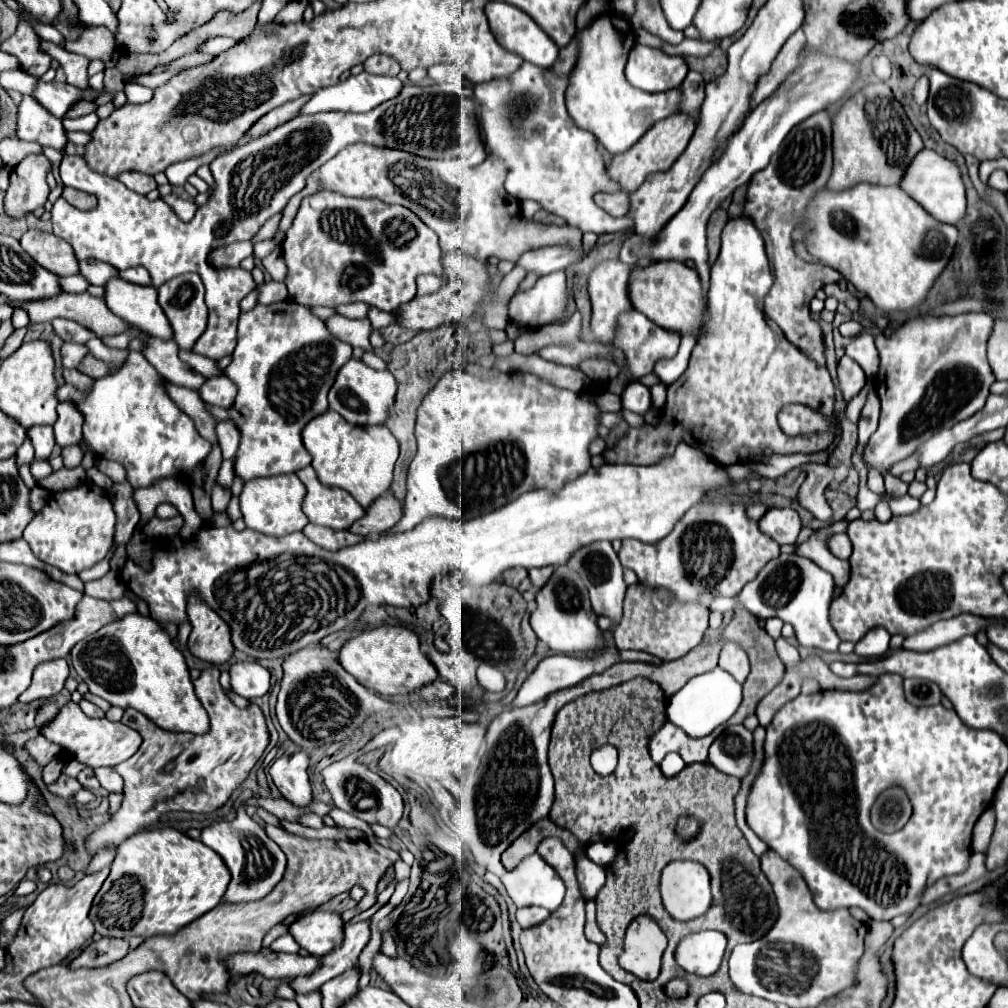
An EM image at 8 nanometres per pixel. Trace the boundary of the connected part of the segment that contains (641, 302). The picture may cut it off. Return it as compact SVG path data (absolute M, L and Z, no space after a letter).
M664 260L652 264L652 268L638 268L632 274L630 296L634 310L644 312L644 316L648 316L652 322L660 324L662 328L674 330L678 334L688 334L688 332L696 332L696 336L700 334L706 300L702 296L698 272L688 268L686 264L678 260Z

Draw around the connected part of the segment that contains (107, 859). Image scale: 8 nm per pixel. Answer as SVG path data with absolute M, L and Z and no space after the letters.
M102 850L102 852L98 852L98 854L90 860L90 864L88 864L88 868L86 868L86 874L96 874L96 872L100 872L104 866L108 866L108 864L112 862L112 858L114 858L114 850Z

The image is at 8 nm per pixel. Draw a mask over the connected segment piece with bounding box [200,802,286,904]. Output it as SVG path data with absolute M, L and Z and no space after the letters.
M243 802L236 811L236 820L232 822L218 822L210 828L202 830L202 842L216 850L224 864L228 866L232 874L232 886L224 894L224 902L242 904L250 900L262 900L272 892L272 888L282 880L284 868L286 868L286 856L264 832L262 826L258 826L248 814L246 814L246 803Z

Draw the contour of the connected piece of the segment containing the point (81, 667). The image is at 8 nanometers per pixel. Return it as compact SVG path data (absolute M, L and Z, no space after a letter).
M126 614L122 620L116 620L112 624L106 624L96 634L88 636L86 640L78 642L72 652L72 666L78 672L78 676L88 684L90 692L104 698L112 706L118 706L122 710L134 708L142 712L148 720L152 720L158 728L170 730L170 732L190 732L190 734L204 734L208 732L208 714L200 700L194 694L194 684L186 666L186 660L182 652L176 650L170 636L162 630L158 622L152 618L144 618L140 614Z

